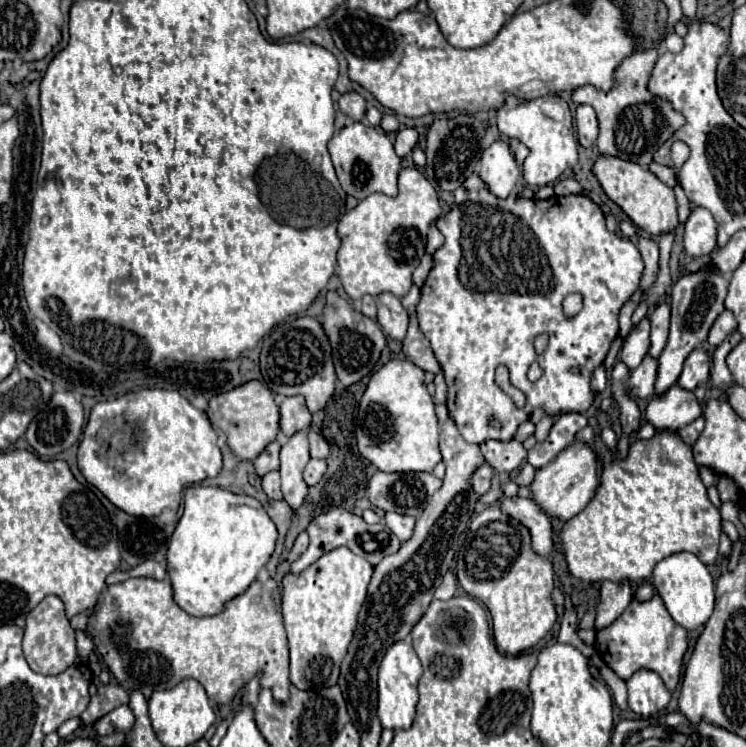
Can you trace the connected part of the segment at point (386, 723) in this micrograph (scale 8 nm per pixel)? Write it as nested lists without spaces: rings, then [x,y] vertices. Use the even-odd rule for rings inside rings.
[[[395,642],[383,656],[379,666],[379,702],[377,702],[377,716],[385,730],[407,730],[415,718],[415,706],[419,700],[417,682],[421,678],[421,662],[411,648],[409,642]]]

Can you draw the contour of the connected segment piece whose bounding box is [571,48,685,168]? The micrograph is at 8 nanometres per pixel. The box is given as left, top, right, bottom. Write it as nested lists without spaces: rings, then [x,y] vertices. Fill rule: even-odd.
[[[645,50],[631,54],[625,58],[613,76],[615,86],[609,92],[601,92],[593,86],[581,86],[573,90],[571,100],[575,104],[589,104],[599,120],[599,138],[597,138],[597,150],[599,154],[617,156],[621,160],[631,160],[643,168],[647,168],[653,162],[655,150],[671,138],[671,134],[685,124],[683,116],[677,116],[661,98],[653,96],[647,90],[647,80],[651,76],[651,70],[657,62],[657,50]],[[647,126],[651,126],[651,136],[647,136]]]

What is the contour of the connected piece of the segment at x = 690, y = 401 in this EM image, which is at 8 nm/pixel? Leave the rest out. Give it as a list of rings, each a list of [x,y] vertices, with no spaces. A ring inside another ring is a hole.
[[[681,386],[669,388],[661,398],[653,398],[647,406],[647,420],[657,430],[677,430],[691,424],[703,414],[701,402],[693,392]]]

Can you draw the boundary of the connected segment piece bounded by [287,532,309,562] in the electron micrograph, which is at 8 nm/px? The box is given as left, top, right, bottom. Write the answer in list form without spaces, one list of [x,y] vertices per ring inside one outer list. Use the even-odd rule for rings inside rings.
[[[301,532],[301,534],[297,536],[297,540],[295,540],[295,544],[293,544],[287,560],[289,560],[289,562],[295,562],[295,560],[307,550],[307,546],[309,546],[309,536],[307,536],[307,532]]]

